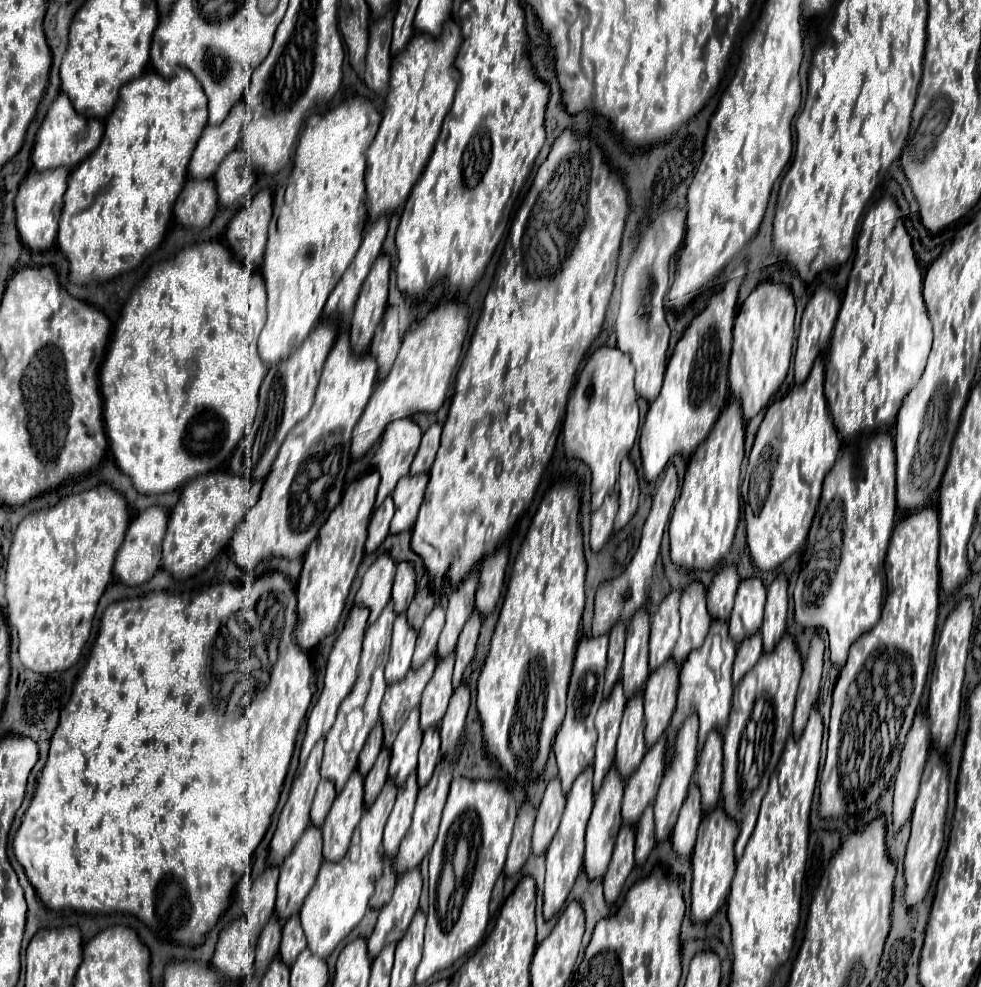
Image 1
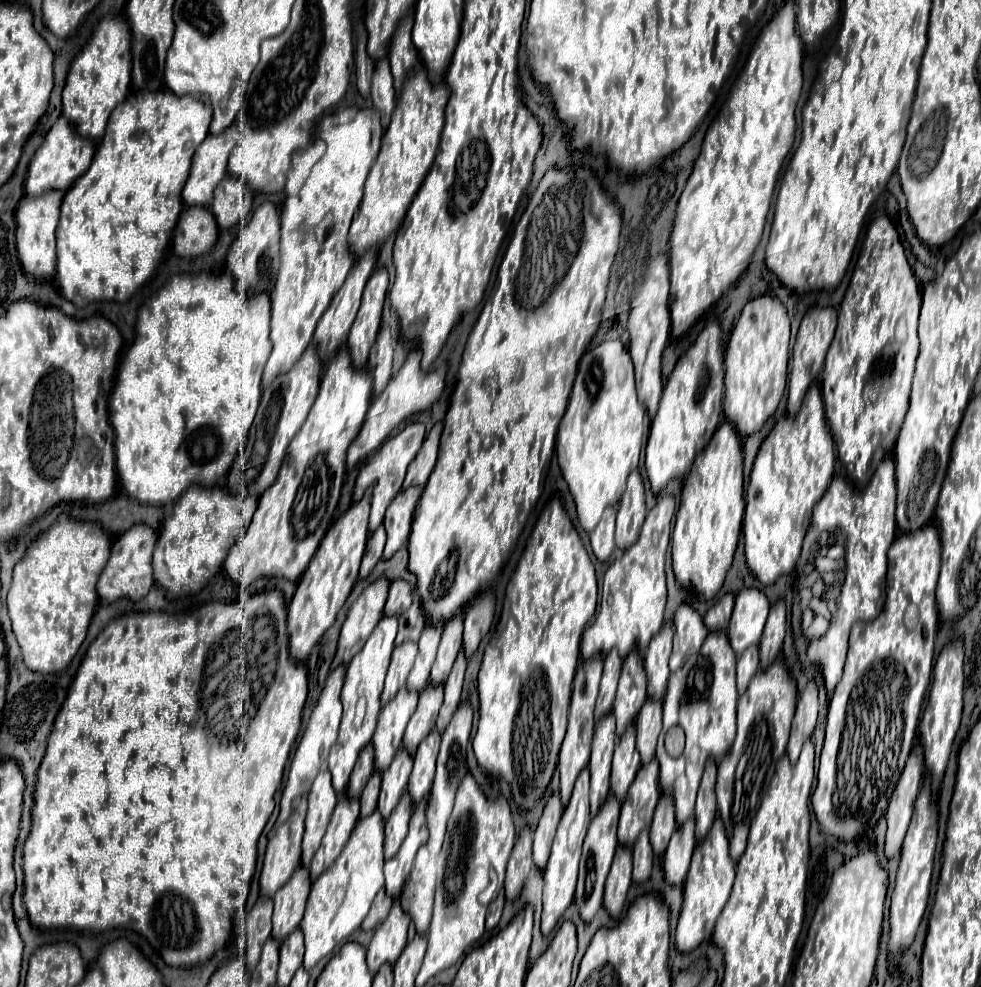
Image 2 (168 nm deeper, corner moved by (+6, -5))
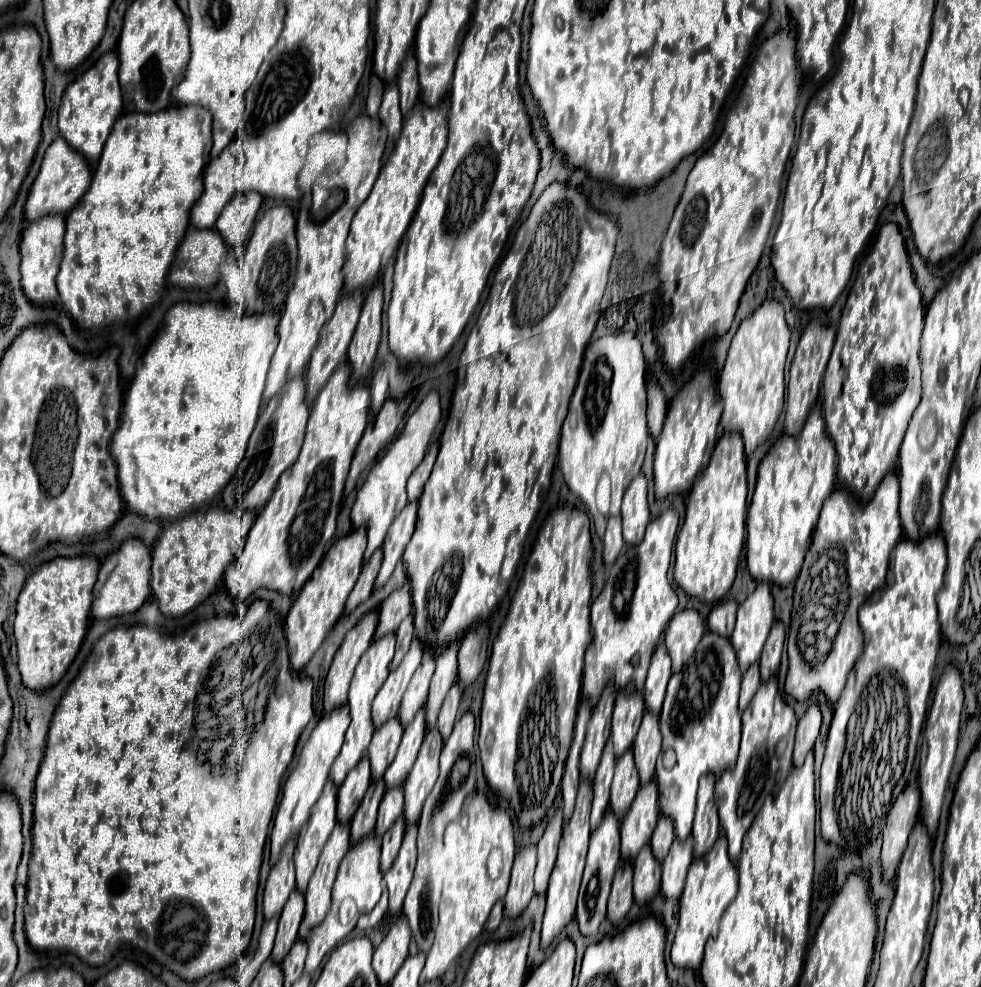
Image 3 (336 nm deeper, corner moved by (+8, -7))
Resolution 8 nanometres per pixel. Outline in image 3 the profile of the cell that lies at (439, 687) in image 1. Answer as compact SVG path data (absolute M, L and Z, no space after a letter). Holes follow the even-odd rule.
M421 708L421 712L417 712L417 716L413 718L413 722L405 728L399 752L397 752L393 764L385 772L385 786L387 788L393 788L393 786L399 786L399 784L405 782L405 778L407 778L407 774L409 774L415 758L417 758L417 752L421 748L425 732L427 732L425 708Z

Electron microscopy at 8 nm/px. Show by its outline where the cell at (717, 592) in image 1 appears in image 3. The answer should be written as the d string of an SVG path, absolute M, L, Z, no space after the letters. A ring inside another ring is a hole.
M725 600L719 606L715 606L707 618L707 626L711 632L717 632L719 636L729 638L735 626L735 612L737 612L737 602L735 600Z

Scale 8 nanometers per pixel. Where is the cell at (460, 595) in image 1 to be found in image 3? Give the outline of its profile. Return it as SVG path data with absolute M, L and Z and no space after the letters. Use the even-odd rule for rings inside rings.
M459 640L449 644L449 648L441 648L441 652L437 656L437 668L435 668L431 688L429 688L429 698L425 704L429 728L435 726L443 698L447 696L449 688L453 686L453 682L457 678L457 650L459 650Z

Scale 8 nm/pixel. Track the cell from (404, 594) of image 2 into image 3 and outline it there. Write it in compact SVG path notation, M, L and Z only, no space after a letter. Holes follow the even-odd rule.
M409 584L391 592L379 608L379 626L375 630L375 638L391 634L399 628L401 620L411 612L411 588Z

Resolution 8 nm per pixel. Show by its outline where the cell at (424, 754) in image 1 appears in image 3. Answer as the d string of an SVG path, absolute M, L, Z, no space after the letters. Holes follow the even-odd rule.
M435 728L429 730L421 744L421 752L405 782L405 820L407 824L415 824L419 820L423 802L435 786L435 780L439 774L441 748L443 748L443 740L439 732Z

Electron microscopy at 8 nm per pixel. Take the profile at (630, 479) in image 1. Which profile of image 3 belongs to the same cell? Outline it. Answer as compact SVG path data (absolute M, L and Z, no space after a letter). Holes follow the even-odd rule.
M639 474L625 492L623 506L623 536L627 546L637 546L643 540L645 526L649 522L649 508L647 508L647 480Z

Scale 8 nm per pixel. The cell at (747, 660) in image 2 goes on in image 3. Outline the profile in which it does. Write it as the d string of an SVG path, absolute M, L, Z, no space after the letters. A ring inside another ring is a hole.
M751 664L747 668L747 672L743 674L741 680L741 696L739 696L739 710L745 710L747 704L751 702L751 698L755 696L757 688L759 688L761 680L759 680L759 664Z

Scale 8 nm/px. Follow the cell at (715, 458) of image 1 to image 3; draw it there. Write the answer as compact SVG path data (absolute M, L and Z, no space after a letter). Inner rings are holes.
M725 432L713 456L693 482L685 504L685 522L675 544L675 582L693 598L721 600L735 580L737 562L745 542L747 518L747 466L739 432Z

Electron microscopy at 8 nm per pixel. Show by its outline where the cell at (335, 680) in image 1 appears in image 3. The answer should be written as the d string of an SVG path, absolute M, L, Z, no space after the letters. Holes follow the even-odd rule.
M341 706L341 708L335 708L333 712L327 712L315 726L315 730L311 732L307 744L303 746L301 750L301 756L299 756L299 762L295 766L295 770L291 772L291 776L287 778L285 786L283 786L283 796L281 796L281 802L279 802L279 810L275 814L275 820L273 820L273 830L271 830L271 860L277 860L283 844L299 834L301 826L307 822L309 814L311 814L311 806L317 802L321 790L323 790L323 784L329 776L329 768L337 756L337 752L341 750L341 744L343 744L343 736L345 736L345 730L349 728L349 708L347 706Z

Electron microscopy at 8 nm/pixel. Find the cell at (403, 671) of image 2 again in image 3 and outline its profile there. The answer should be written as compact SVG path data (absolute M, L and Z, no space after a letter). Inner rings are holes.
M413 636L409 652L401 660L401 664L395 670L391 670L389 678L385 680L385 684L381 686L381 690L377 692L377 696L373 700L371 716L373 716L373 724L377 728L383 722L387 722L389 718L397 716L401 696L403 696L403 692L405 692L405 688L407 688L413 672L417 670L419 662L421 662L421 654L423 654L423 644L417 640L417 636Z

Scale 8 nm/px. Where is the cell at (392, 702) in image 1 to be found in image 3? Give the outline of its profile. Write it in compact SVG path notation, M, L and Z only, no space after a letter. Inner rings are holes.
M399 718L387 720L381 728L375 730L371 746L369 746L369 760L371 760L371 778L379 780L383 778L385 770L393 762L399 742L403 736L403 726Z

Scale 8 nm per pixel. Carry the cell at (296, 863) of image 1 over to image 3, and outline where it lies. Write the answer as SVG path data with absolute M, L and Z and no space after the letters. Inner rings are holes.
M295 890L293 896L289 896L279 918L279 930L277 930L277 938L275 938L275 946L271 954L275 962L281 962L285 954L289 952L289 948L293 946L293 942L297 940L303 914L305 914L305 896Z

